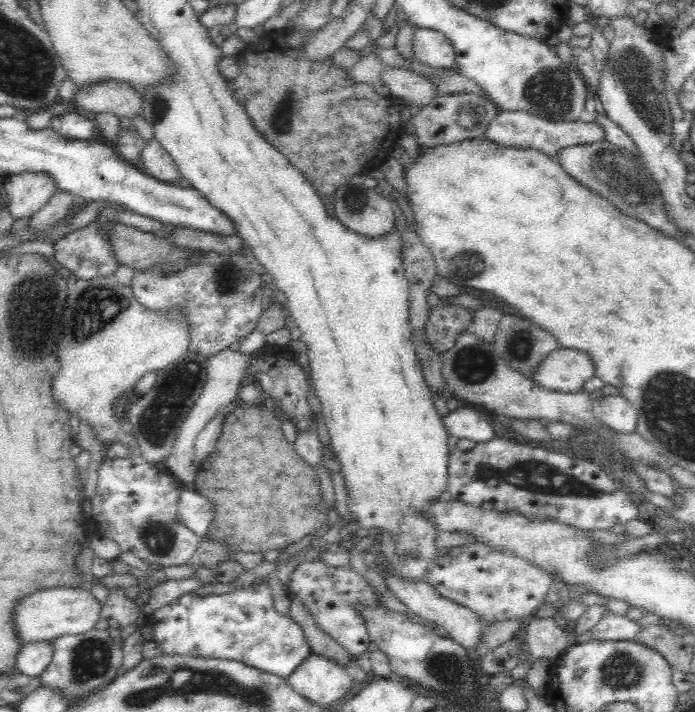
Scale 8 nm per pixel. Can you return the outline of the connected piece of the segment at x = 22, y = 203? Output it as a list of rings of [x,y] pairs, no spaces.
[[[44,172],[10,175],[3,185],[9,196],[7,208],[14,220],[36,214],[57,191],[54,177]]]

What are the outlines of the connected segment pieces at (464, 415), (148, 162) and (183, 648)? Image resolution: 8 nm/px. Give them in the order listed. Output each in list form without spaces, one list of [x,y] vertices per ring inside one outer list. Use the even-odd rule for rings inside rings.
[[[466,406],[456,408],[443,419],[446,431],[456,438],[467,438],[477,443],[488,442],[495,437],[492,424],[475,409]]]
[[[152,137],[144,143],[141,160],[147,175],[154,176],[160,181],[178,183],[178,167],[158,139]]]
[[[253,582],[246,588],[220,595],[209,594],[200,597],[193,592],[182,594],[180,598],[156,610],[142,625],[153,628],[154,642],[160,645],[162,654],[232,658],[258,670],[270,672],[275,678],[287,679],[298,664],[302,664],[310,654],[313,654],[302,625],[274,609],[270,587],[264,582]]]

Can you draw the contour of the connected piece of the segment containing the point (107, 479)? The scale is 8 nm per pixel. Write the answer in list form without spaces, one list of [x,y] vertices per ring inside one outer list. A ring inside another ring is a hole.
[[[140,454],[115,459],[104,456],[98,472],[90,516],[96,520],[101,536],[115,540],[120,552],[132,552],[155,567],[187,564],[201,537],[178,519],[179,499],[186,485],[162,466],[148,463]]]

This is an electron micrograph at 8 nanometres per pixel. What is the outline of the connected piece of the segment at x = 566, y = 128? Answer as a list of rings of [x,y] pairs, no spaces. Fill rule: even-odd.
[[[502,110],[488,124],[486,132],[478,139],[488,139],[488,141],[496,144],[508,145],[514,148],[536,149],[555,159],[558,156],[558,152],[560,152],[559,150],[565,146],[594,144],[594,142],[600,142],[600,140],[606,141],[606,131],[602,129],[602,125],[594,123],[594,121],[586,117],[578,121],[554,122],[526,111]]]

